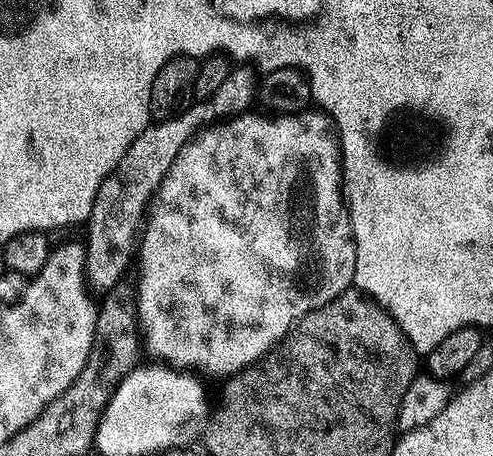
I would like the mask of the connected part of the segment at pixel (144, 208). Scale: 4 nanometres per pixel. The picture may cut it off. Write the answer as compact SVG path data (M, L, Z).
M247 63L236 64L211 97L196 100L196 105L189 106L184 113L179 111L148 125L145 131L141 131L141 135L137 135L137 139L133 139L121 163L117 163L113 172L103 180L93 199L93 211L85 225L85 273L88 286L96 294L99 292L99 295L106 295L118 290L119 280L126 275L130 265L132 268L137 253L137 234L144 224L151 199L159 190L159 184L169 171L173 159L177 159L183 144L216 119L238 117L254 106L251 104L257 101L261 77L254 68L250 68L252 66Z

